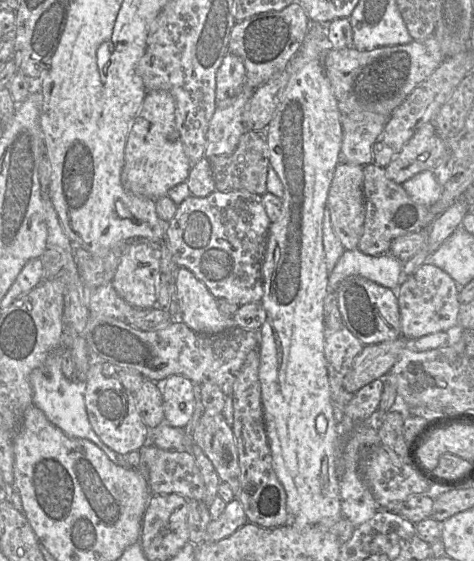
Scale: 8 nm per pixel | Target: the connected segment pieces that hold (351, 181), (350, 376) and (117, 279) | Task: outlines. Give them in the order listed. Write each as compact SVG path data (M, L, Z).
M340 161L328 192L331 225L345 250L358 249L363 232L363 177L363 166Z
M400 337L396 340L364 346L343 380L344 389L355 394L372 381L383 379L408 344L403 337Z
M132 240L125 245L116 273L110 282L117 294L135 308L156 306L160 270L160 250L147 241Z

